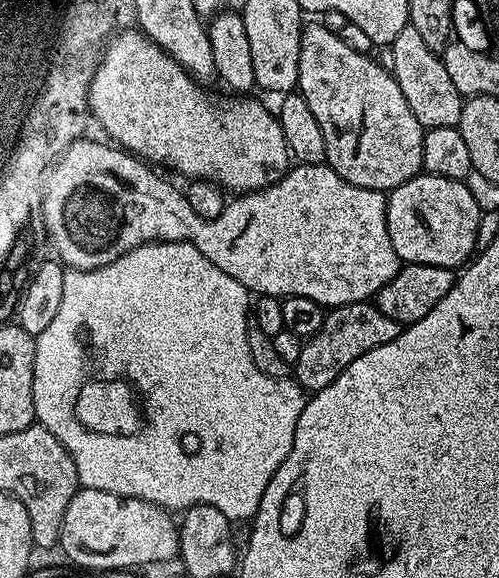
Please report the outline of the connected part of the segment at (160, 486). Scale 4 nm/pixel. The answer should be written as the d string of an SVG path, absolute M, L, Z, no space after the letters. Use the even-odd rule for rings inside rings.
M186 240L142 244L129 250L124 256L117 258L112 264L104 268L88 272L65 271L65 287L64 292L61 293L61 307L57 309L57 315L53 317L53 322L49 322L49 326L45 326L45 330L41 330L41 334L35 337L33 406L35 407L36 421L42 424L45 430L49 430L49 434L53 434L57 438L57 442L61 442L61 446L65 446L69 450L69 454L73 458L73 466L77 466L77 478L82 487L105 490L109 494L117 494L118 496L141 498L145 502L168 509L175 514L182 513L198 504L208 504L209 506L217 506L217 510L221 510L221 514L225 514L225 518L229 518L233 522L239 522L239 520L254 521L255 515L259 513L261 498L265 494L265 486L269 486L273 474L277 474L281 462L285 462L285 458L289 458L289 450L293 450L293 434L297 434L297 418L301 418L301 410L307 405L308 397L305 395L304 389L300 388L294 379L274 380L269 378L269 374L261 374L261 370L257 370L257 366L253 362L253 354L249 354L249 338L247 337L249 309L252 304L253 300L247 288L241 286L241 282L237 282L237 278L229 278L229 274L225 274L225 270L221 270L213 262L209 262L209 258L205 258L205 254L201 254L201 250L197 250L197 246L187 243Z

